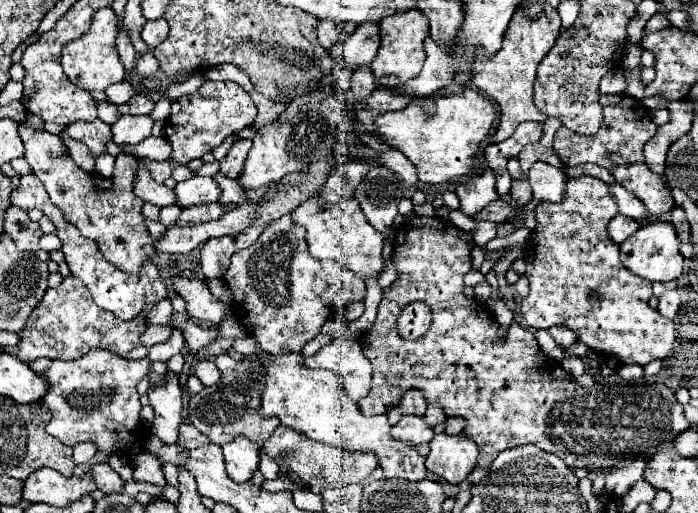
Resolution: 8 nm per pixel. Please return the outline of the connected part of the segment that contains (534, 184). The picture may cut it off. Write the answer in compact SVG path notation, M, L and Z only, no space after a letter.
M535 162L527 172L527 180L531 182L533 202L529 204L525 226L533 230L533 226L535 226L533 208L537 206L537 202L561 202L563 200L565 174L561 168L555 168L545 162Z

